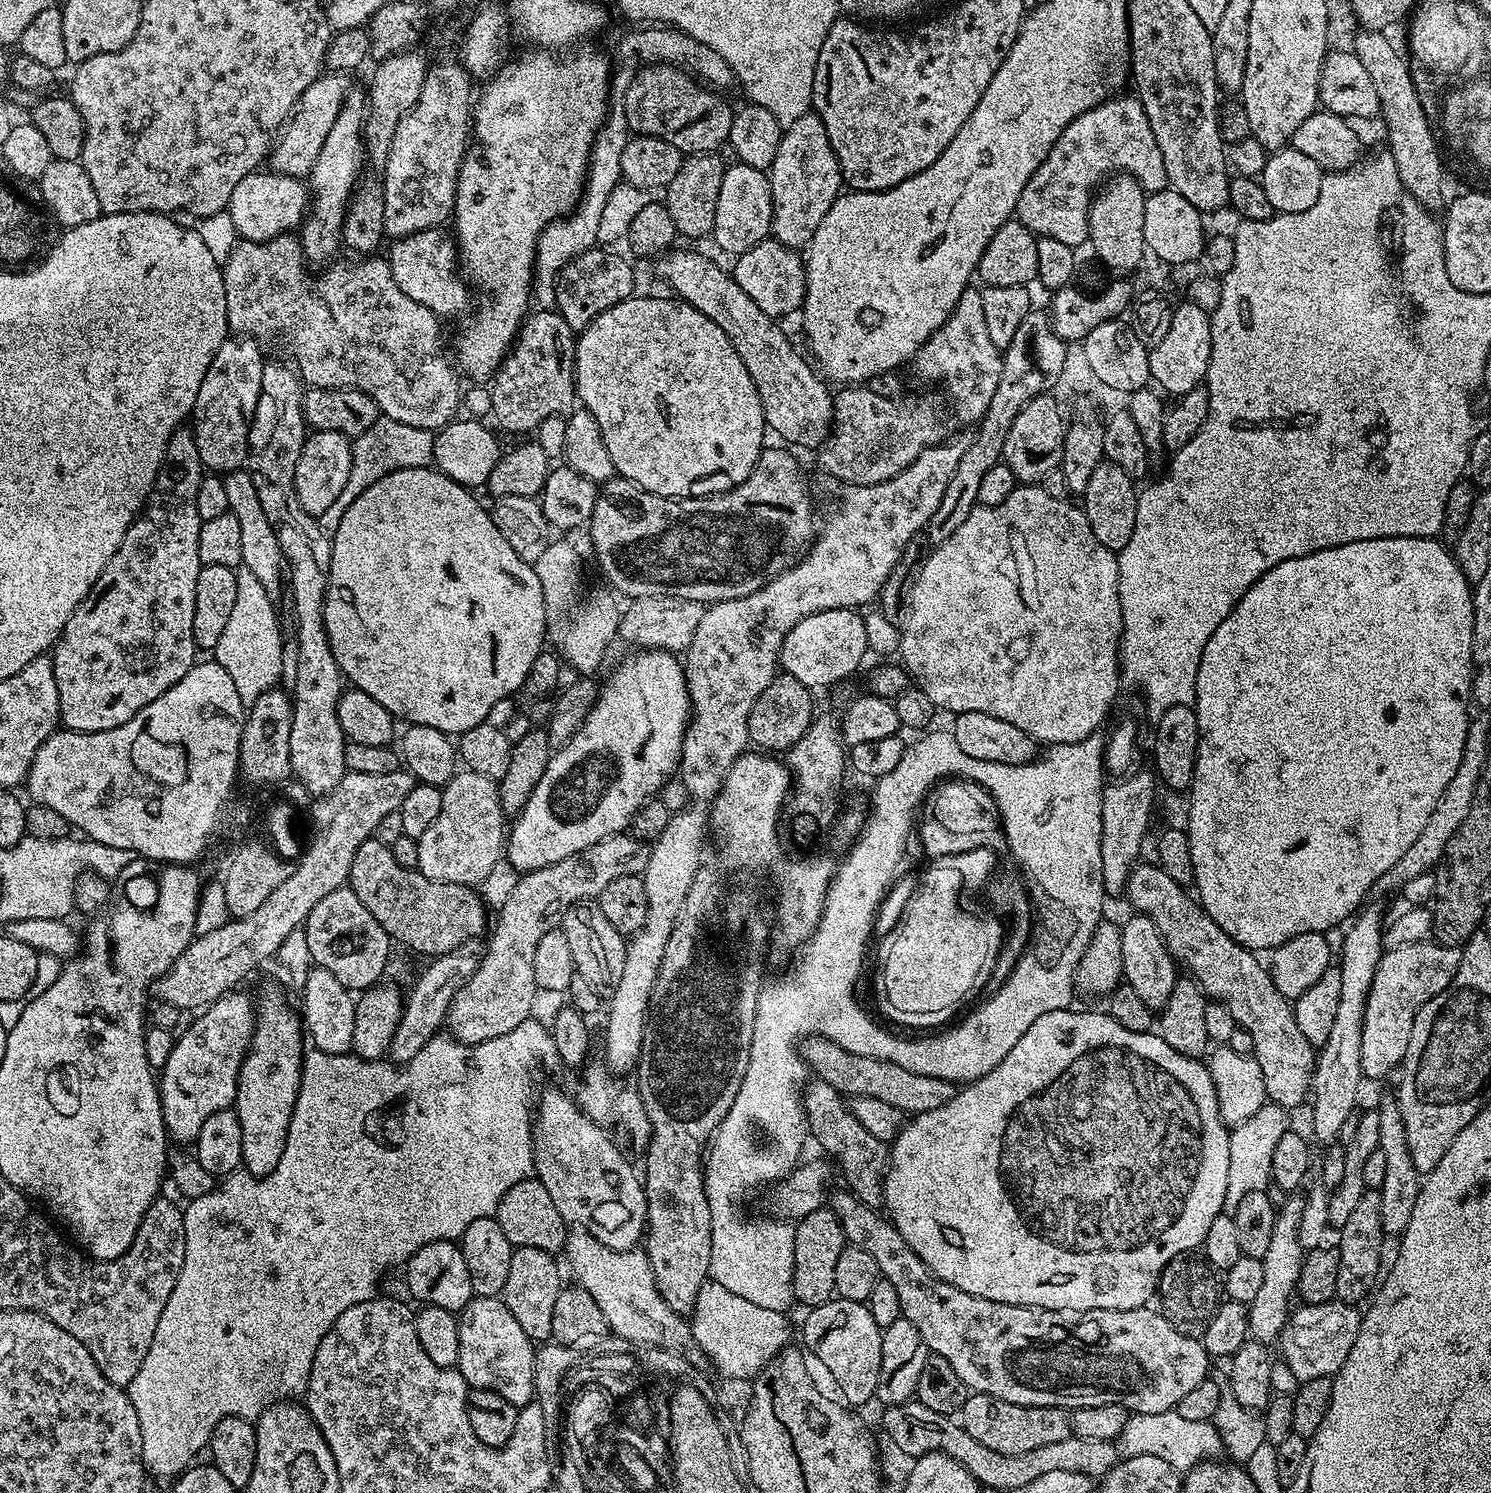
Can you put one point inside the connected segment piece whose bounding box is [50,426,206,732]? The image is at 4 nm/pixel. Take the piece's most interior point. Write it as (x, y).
(132, 637)

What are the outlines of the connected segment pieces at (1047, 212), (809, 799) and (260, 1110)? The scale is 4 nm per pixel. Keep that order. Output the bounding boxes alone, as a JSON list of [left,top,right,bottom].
[[1014,95,1169,249],[786,715,846,844],[234,988,306,1177]]

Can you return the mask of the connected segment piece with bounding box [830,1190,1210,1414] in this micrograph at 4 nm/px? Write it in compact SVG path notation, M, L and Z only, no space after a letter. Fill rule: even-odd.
M833 1191L830 1207L844 1231L845 1241L858 1250L866 1250L878 1262L880 1275L894 1290L898 1290L903 1319L918 1326L924 1345L934 1356L946 1358L950 1367L962 1378L972 1392L1002 1398L1018 1406L1050 1406L1051 1408L1081 1408L1117 1404L1132 1414L1162 1414L1175 1409L1178 1402L1198 1382L1209 1379L1210 1357L1203 1343L1187 1331L1175 1329L1164 1313L1152 1306L1134 1310L1086 1310L1085 1312L1059 1312L1045 1308L1027 1308L1021 1304L1003 1304L966 1294L946 1282L936 1279L932 1272L910 1250L906 1238L898 1234L891 1220L877 1209L860 1203L851 1192Z

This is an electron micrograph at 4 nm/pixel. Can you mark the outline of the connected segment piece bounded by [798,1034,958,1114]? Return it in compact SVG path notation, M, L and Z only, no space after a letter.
M813 1034L807 1037L799 1045L798 1051L807 1071L817 1080L830 1082L830 1086L834 1086L834 1090L838 1090L841 1096L879 1098L881 1102L886 1102L905 1114L938 1110L938 1106L946 1106L946 1102L950 1102L958 1091L953 1081L930 1078L921 1072L905 1070L904 1067L886 1062L882 1058L854 1054L824 1036Z

